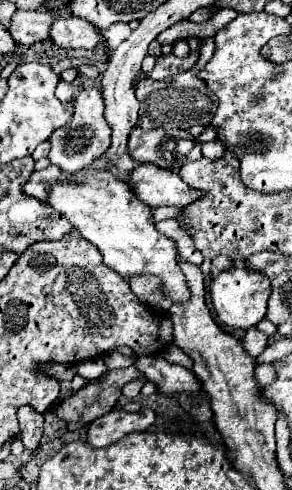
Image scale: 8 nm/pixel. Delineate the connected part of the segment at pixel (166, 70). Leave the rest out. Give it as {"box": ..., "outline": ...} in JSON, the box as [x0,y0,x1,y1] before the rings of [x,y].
{"box":[146,50,198,80],"outline":[[[196,50],[196,52],[190,52],[188,58],[176,58],[174,54],[170,54],[170,56],[160,56],[160,58],[156,60],[154,70],[148,72],[146,76],[150,76],[152,80],[164,80],[164,78],[168,78],[168,76],[174,76],[174,74],[180,74],[180,72],[192,68],[196,60],[198,60],[198,50]]]}

